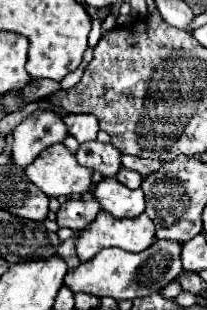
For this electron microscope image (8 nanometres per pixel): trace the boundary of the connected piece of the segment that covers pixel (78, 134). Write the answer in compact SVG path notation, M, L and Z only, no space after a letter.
M67 114L67 116L63 118L63 122L67 124L69 134L75 136L79 144L97 138L99 124L97 124L95 116L91 116L91 114Z

